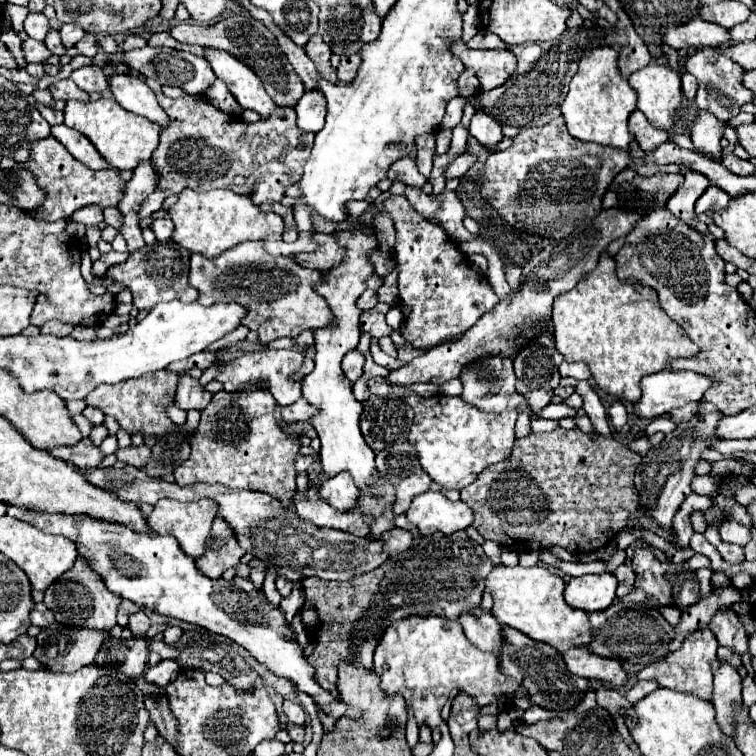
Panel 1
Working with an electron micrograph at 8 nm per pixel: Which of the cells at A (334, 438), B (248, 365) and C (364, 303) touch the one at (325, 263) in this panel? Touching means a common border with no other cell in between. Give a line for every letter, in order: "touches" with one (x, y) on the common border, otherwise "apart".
A: touches (344, 254)
B: apart
C: apart

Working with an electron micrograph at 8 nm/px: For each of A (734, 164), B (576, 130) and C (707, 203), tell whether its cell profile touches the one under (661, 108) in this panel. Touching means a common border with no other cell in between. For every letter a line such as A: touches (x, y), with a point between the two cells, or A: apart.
A: apart
B: touches (634, 91)
C: apart

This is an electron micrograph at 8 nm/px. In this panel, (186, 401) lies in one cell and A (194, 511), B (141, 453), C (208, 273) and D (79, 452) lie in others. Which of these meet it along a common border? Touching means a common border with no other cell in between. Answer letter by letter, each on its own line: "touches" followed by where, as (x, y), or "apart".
A: apart
B: apart
C: apart
D: apart

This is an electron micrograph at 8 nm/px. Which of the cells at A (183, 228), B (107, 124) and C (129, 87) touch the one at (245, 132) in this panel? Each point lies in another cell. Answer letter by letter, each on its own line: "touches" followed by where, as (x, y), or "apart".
A: touches (221, 188)
B: touches (157, 145)
C: touches (159, 105)

